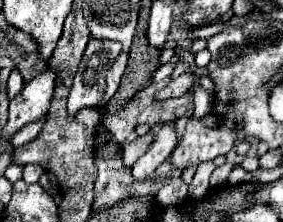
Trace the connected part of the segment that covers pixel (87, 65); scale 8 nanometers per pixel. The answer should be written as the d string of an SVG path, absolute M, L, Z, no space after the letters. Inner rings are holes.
M89 40L81 66L73 78L67 110L77 114L83 108L99 108L105 92L105 74L119 56L121 44L105 40Z

